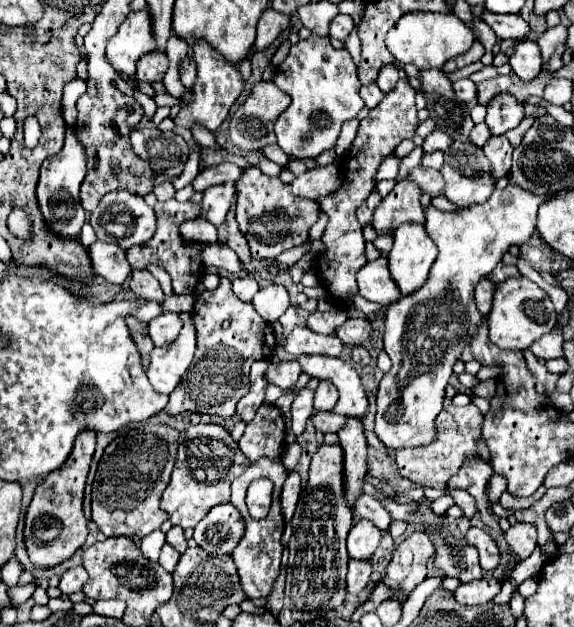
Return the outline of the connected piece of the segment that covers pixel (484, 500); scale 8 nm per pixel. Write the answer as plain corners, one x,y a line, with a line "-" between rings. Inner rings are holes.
469,460
469,464
465,464
465,468
461,468
461,472
457,472
455,478
449,480
449,490
467,490
475,500
477,500
477,506
479,506
479,516
481,520
497,530
501,534
501,528
499,524
495,522
495,518
489,514
487,506
489,506
489,498
487,498
487,484
489,484
489,478
491,478
493,470
487,462
483,460

